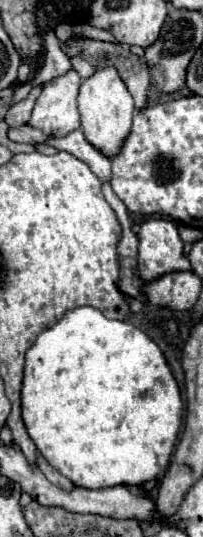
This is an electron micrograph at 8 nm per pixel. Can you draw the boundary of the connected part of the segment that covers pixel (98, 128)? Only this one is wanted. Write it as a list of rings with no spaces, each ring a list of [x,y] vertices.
[[[115,66],[95,68],[95,72],[81,82],[77,106],[79,106],[81,128],[83,128],[85,138],[95,148],[99,148],[103,154],[113,156],[113,152],[117,152],[117,148],[121,148],[121,140],[125,140],[125,136],[129,134],[129,124],[131,124],[131,118],[135,112],[133,98],[129,94],[125,82],[121,80],[117,68]]]

